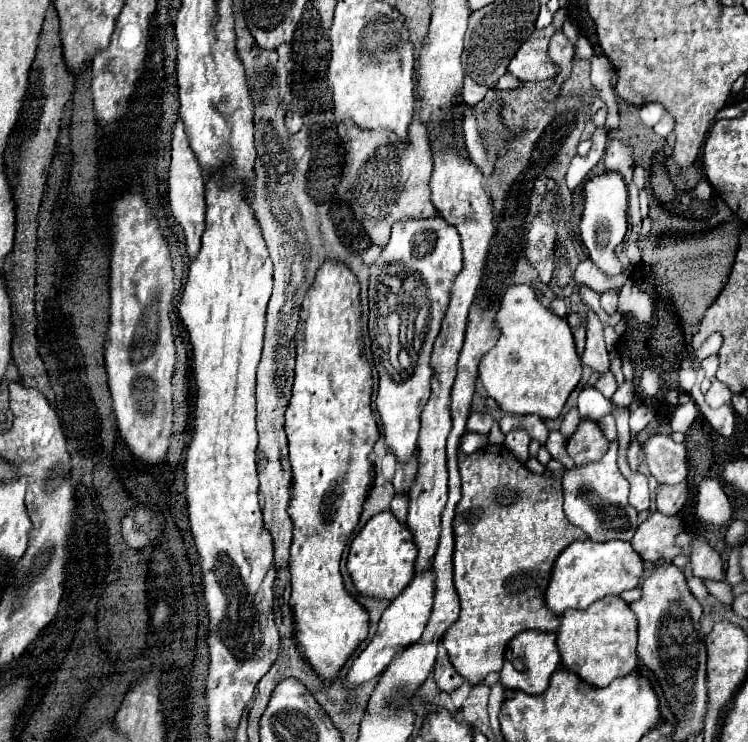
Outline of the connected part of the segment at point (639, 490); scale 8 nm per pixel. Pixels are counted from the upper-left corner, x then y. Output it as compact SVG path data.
M627 462L619 464L621 472L627 476L629 484L631 484L631 494L629 494L629 502L637 512L649 510L651 508L651 492L647 486L647 476L643 476L641 472L635 472L629 468Z

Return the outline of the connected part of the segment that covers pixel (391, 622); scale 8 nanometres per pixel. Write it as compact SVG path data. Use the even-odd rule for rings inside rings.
M425 568L423 572L415 574L415 578L411 580L411 584L389 604L389 608L383 612L377 634L373 636L373 640L369 642L369 646L351 662L349 674L347 674L347 690L357 688L359 684L371 680L373 676L381 674L389 662L393 660L393 656L397 652L403 652L411 642L417 642L425 630L425 624L431 616L431 608L433 608L433 592L435 592L435 584L433 584L433 568Z

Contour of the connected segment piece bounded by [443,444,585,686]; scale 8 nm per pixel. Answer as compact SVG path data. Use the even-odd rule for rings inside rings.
M487 444L473 454L459 454L459 472L463 480L463 498L457 504L453 522L455 530L455 588L461 598L461 614L445 636L443 646L449 652L455 670L473 686L483 682L487 674L499 672L507 642L523 630L555 632L561 618L545 608L545 582L553 570L553 560L575 540L583 540L585 532L569 524L563 512L561 480L553 476L533 474L505 446Z

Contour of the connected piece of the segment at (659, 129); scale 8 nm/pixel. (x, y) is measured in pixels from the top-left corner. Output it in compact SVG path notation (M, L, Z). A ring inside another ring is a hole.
M665 112L663 118L661 118L661 122L653 127L653 132L659 136L663 136L663 138L667 138L673 130L675 130L675 118L669 112Z

